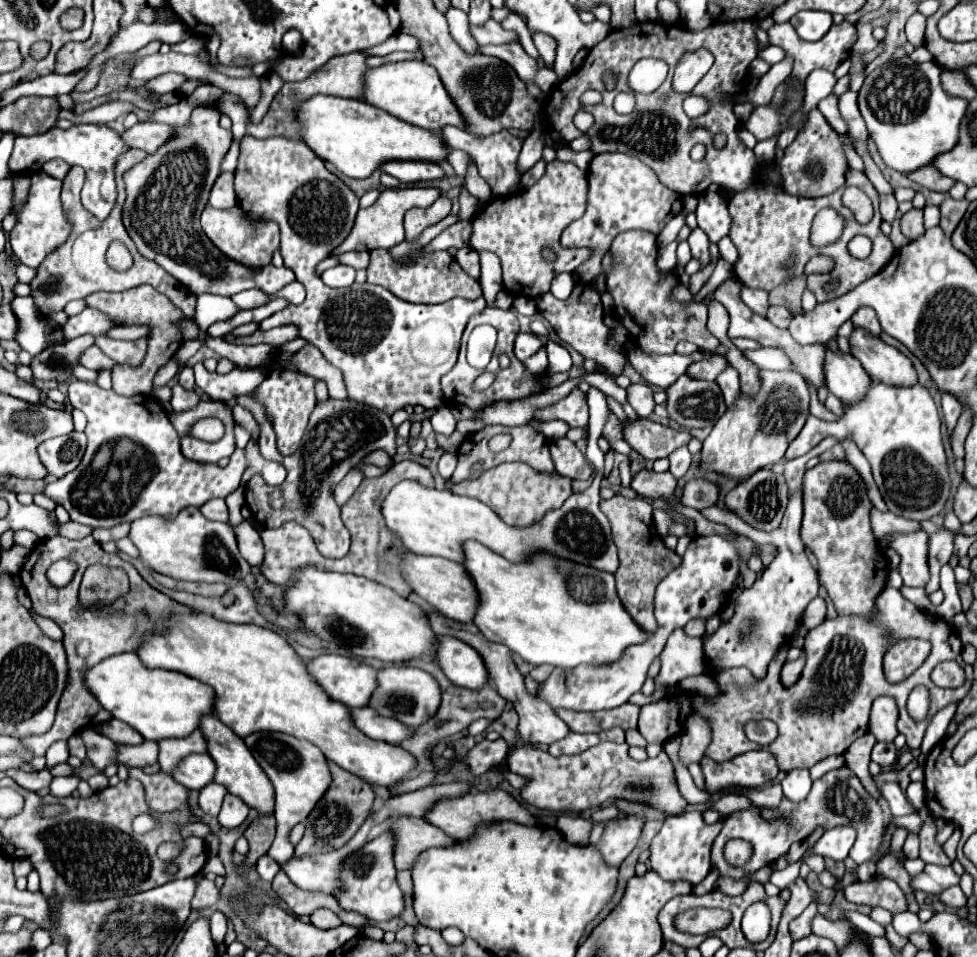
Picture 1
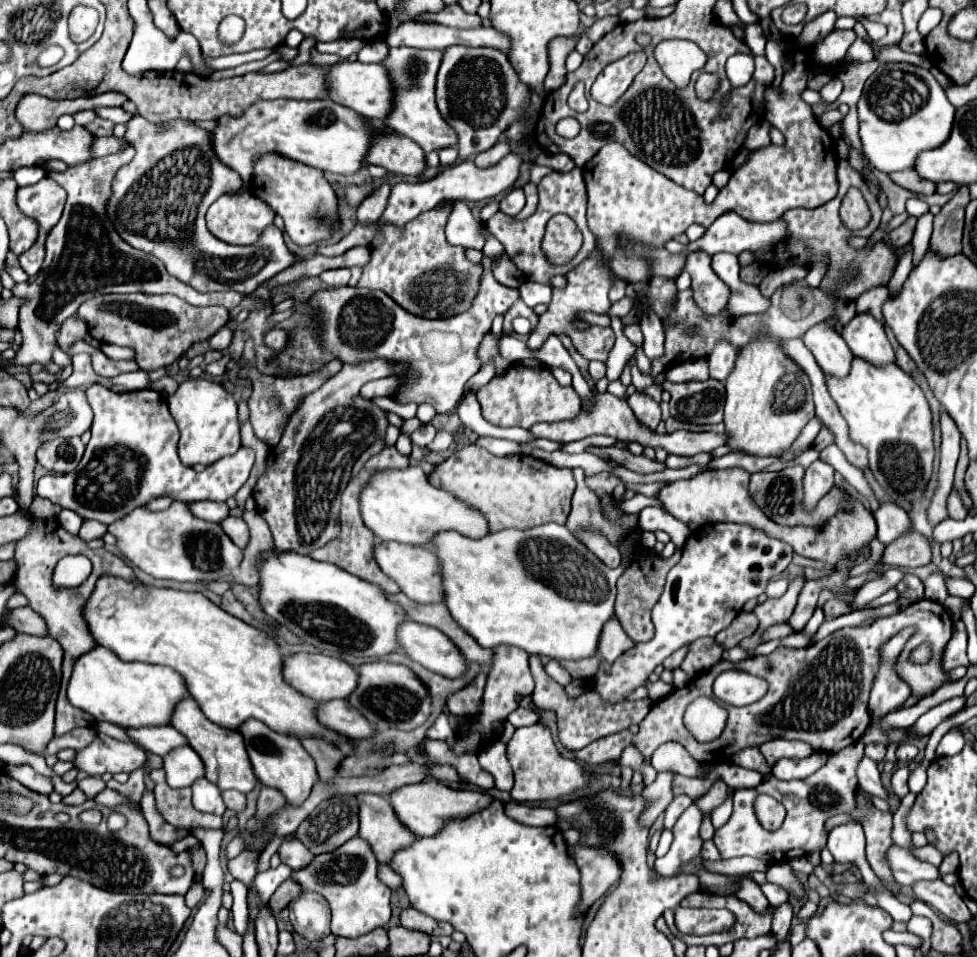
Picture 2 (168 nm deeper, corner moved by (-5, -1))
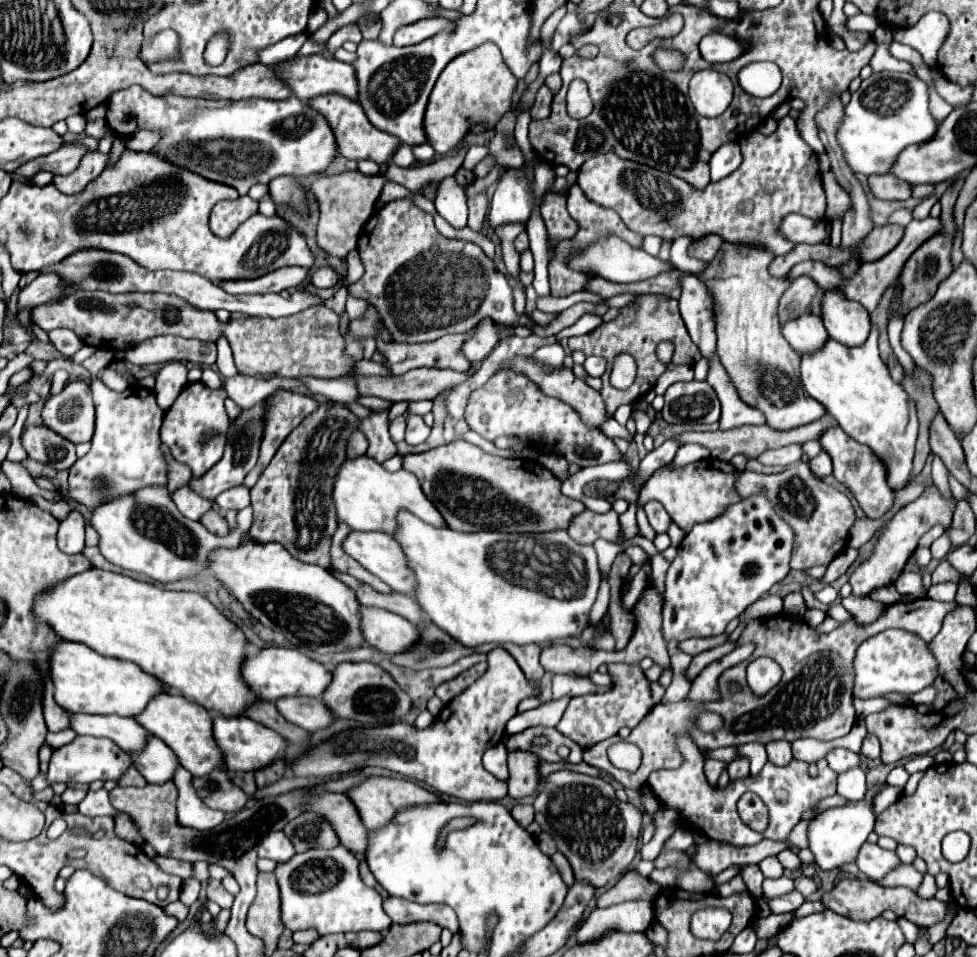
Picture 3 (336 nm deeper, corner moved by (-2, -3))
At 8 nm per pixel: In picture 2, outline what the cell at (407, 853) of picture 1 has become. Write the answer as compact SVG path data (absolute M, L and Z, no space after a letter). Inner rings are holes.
M359 793L359 837L371 845L373 855L379 863L389 863L391 855L413 843L415 835L403 827L389 801L381 795L373 793Z

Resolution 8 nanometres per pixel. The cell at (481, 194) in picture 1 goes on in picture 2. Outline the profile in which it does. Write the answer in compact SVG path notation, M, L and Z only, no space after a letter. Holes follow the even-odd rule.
M451 45L445 51L439 75L435 103L443 119L457 133L459 159L471 159L491 149L503 131L517 121L529 101L529 87L519 81L507 55L489 47Z

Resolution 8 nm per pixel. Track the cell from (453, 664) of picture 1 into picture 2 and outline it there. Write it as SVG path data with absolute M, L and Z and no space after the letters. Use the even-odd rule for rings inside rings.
M407 619L397 627L397 643L413 661L443 677L453 679L463 675L467 669L461 651L457 651L457 647L433 627Z

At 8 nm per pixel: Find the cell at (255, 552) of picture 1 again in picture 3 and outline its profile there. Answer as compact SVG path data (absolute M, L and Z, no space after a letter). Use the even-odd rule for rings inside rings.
M218 511L206 513L200 521L202 521L204 527L206 527L210 533L214 533L214 535L228 535L228 533L230 533L230 527L228 527L226 519L224 519Z

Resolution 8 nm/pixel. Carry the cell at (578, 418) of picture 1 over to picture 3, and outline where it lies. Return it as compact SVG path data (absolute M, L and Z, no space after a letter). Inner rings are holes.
M512 369L496 371L484 387L470 395L466 421L472 431L480 433L488 441L502 435L526 435L544 453L560 453L566 461L582 467L624 461L624 455L600 429L586 429L578 413L568 403L544 395L534 381Z

